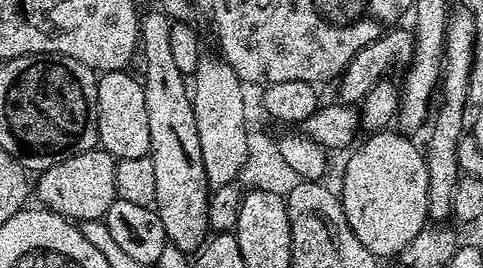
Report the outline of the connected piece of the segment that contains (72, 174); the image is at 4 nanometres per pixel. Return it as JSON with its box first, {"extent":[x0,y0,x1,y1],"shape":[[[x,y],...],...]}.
{"extent":[34,149,118,223],"shape":[[[102,149],[83,151],[50,169],[39,172],[34,183],[34,195],[47,210],[62,215],[69,221],[85,223],[91,219],[103,220],[110,205],[118,198],[114,185],[116,160]]]}

